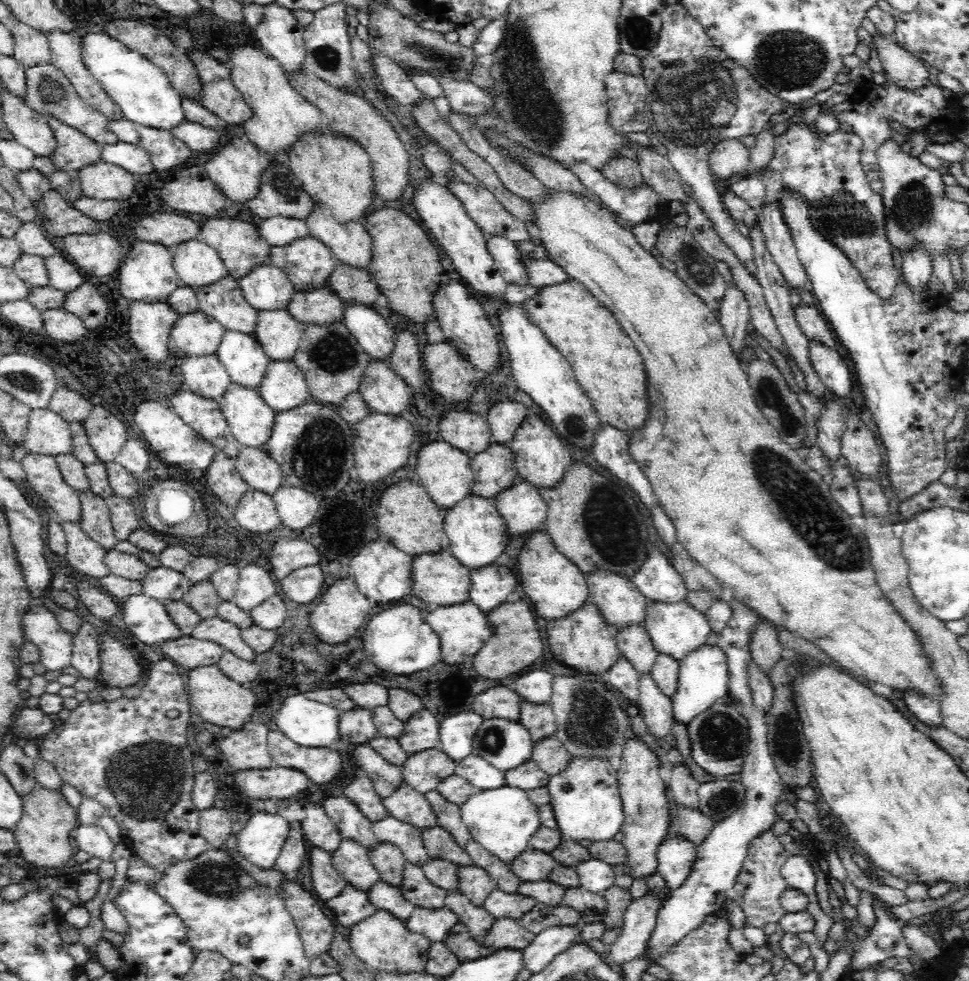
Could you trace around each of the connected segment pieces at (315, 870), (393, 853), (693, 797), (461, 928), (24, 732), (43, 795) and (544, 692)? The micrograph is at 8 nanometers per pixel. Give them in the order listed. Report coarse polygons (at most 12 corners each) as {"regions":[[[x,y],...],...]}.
{"regions":[[[314,847],[310,862],[315,896],[338,896],[347,882],[331,852]],[[380,841],[368,854],[382,880],[402,886],[407,860],[397,845]],[[684,762],[672,766],[670,796],[677,806],[699,808],[696,782]],[[463,922],[444,943],[461,963],[496,952],[478,944]],[[38,707],[20,710],[12,732],[35,739],[54,727],[51,715]],[[61,792],[24,793],[17,856],[63,873],[78,812]],[[552,674],[518,675],[514,690],[526,701],[551,704]]]}

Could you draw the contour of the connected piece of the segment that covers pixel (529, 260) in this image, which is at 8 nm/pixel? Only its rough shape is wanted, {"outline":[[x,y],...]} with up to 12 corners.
{"outline":[[520,253],[529,286],[562,284],[569,274],[552,259]]}

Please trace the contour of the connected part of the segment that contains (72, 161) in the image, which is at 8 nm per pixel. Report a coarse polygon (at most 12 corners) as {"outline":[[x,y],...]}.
{"outline":[[54,117],[49,157],[79,172],[101,160],[101,144]]}

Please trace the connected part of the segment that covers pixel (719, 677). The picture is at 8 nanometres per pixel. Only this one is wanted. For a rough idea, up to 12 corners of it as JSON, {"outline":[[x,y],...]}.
{"outline":[[702,644],[680,660],[673,717],[687,725],[727,695],[728,657]]}

